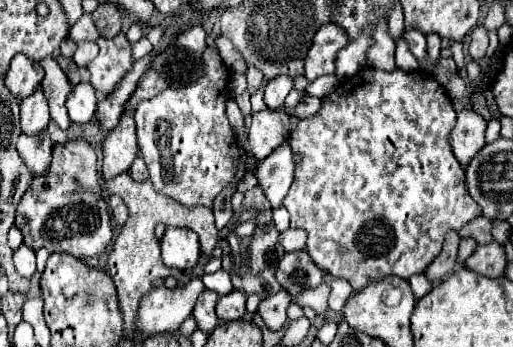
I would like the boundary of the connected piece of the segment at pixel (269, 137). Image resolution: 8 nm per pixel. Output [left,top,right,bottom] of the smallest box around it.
[249,110,289,160]

